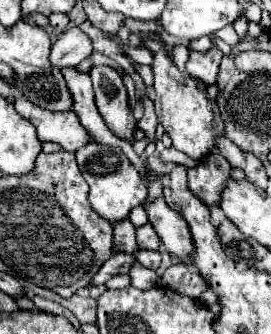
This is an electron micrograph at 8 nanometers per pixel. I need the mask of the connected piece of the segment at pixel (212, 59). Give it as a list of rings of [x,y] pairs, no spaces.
[[[212,47],[206,53],[198,53],[198,51],[190,49],[190,59],[186,63],[186,71],[192,77],[202,79],[206,85],[214,85],[216,77],[218,77],[220,59],[222,59],[222,51],[218,47]]]

